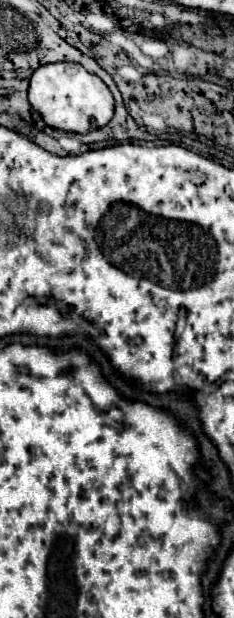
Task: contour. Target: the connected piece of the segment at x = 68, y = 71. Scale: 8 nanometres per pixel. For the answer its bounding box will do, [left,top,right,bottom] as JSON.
[28,62,114,134]

